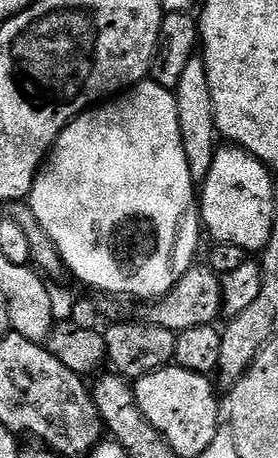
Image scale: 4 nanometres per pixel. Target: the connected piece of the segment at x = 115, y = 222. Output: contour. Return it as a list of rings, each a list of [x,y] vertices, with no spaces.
[[[146,78],[142,80],[141,83],[135,84],[132,88],[120,93],[116,98],[110,99],[100,106],[94,106],[90,108],[88,112],[83,112],[81,115],[75,117],[75,119],[62,130],[57,141],[53,143],[53,148],[50,150],[49,155],[45,157],[45,162],[41,166],[40,173],[35,178],[33,188],[28,194],[27,203],[29,209],[35,214],[39,226],[43,226],[43,230],[49,235],[55,247],[57,247],[57,253],[61,256],[62,265],[64,265],[66,269],[70,268],[70,270],[73,271],[75,279],[82,280],[87,287],[94,288],[97,292],[106,292],[109,296],[134,296],[137,300],[145,300],[144,302],[160,300],[162,296],[166,296],[166,294],[183,278],[183,274],[187,274],[187,270],[193,267],[195,261],[198,259],[197,247],[201,244],[201,236],[203,240],[203,225],[199,215],[199,192],[195,187],[195,181],[191,178],[191,170],[187,166],[187,154],[183,154],[183,138],[179,134],[179,114],[177,113],[176,95],[174,95],[170,89],[159,86],[151,78]]]

